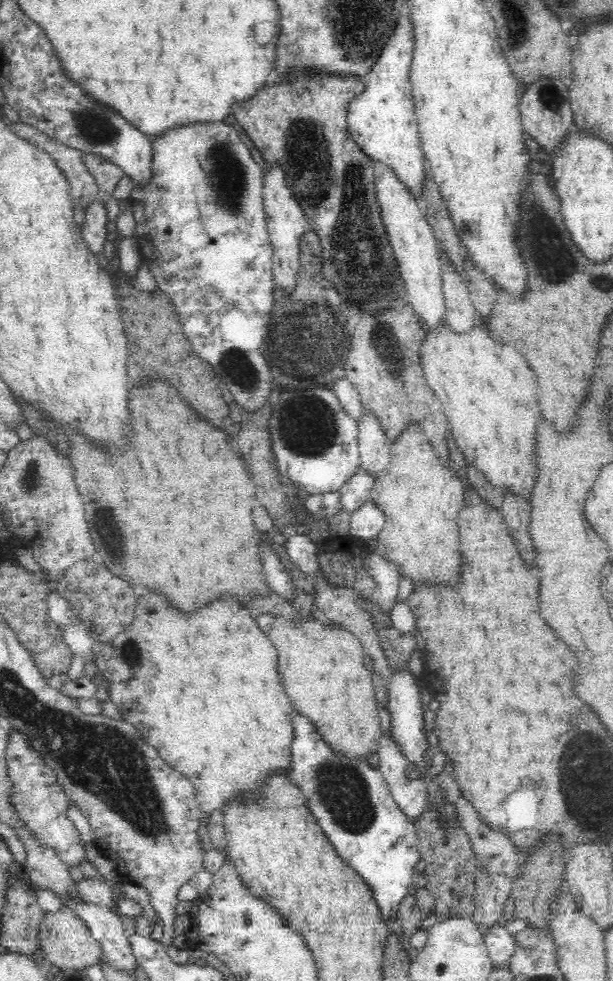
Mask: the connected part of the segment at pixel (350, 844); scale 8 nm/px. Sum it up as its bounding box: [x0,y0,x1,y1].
[290,710,421,922]

